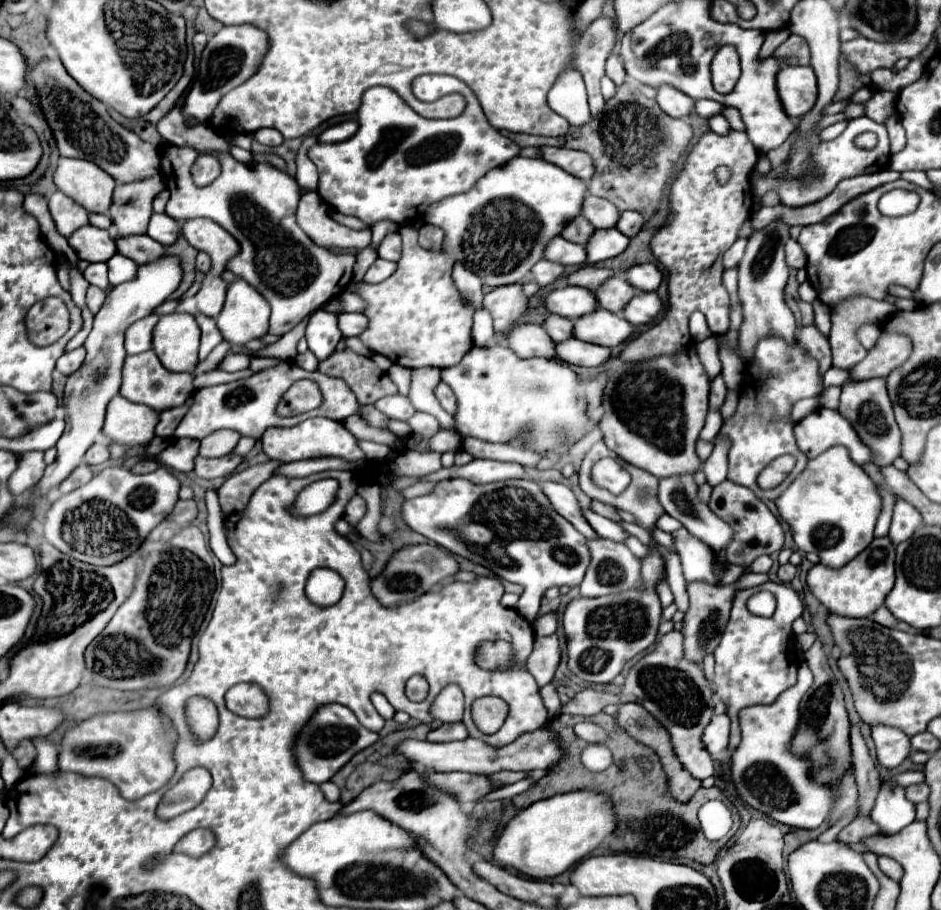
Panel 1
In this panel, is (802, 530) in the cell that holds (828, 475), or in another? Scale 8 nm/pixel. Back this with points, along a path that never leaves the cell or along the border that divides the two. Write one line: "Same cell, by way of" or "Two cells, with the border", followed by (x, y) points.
Same cell, by way of (821, 503)

